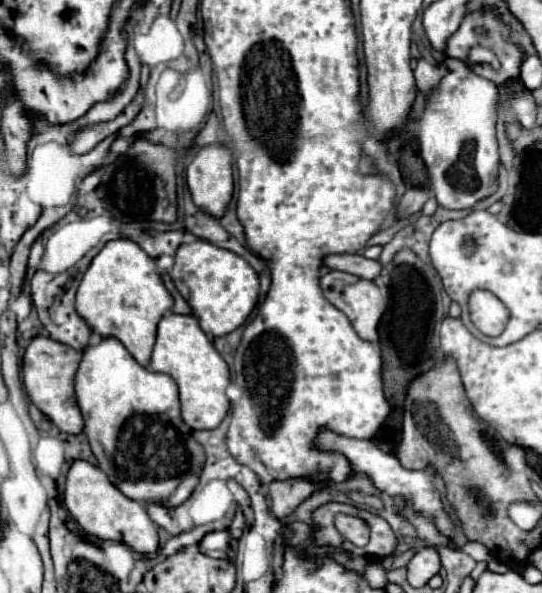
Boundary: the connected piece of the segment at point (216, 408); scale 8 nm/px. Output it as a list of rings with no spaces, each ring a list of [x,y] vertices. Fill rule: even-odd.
[[[169,313],[159,321],[149,369],[175,379],[181,399],[181,417],[191,429],[215,429],[227,415],[229,399],[225,391],[229,387],[229,367],[199,327],[195,315]]]

